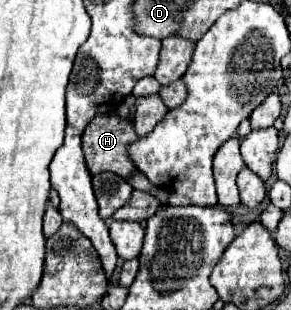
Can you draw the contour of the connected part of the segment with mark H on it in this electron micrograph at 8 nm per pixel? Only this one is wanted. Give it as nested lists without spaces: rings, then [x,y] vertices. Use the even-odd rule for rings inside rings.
[[[98,115],[94,117],[84,135],[82,135],[82,147],[86,155],[86,165],[92,175],[102,173],[102,171],[112,171],[124,179],[132,177],[136,171],[136,165],[132,165],[132,159],[128,157],[128,147],[138,141],[138,135],[134,131],[134,125],[130,119],[122,119],[118,115]]]

